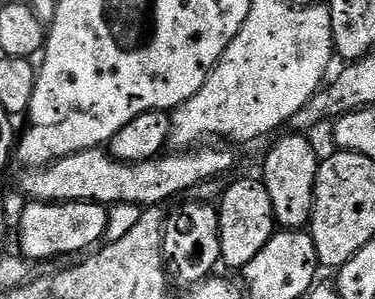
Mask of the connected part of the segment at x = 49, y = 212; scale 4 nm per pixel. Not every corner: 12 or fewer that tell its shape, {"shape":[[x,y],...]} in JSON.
{"shape":[[31,201],[19,217],[28,262],[94,250],[108,206]]}

